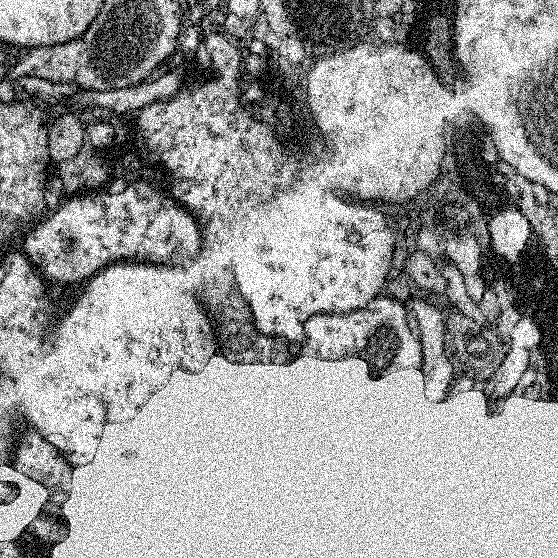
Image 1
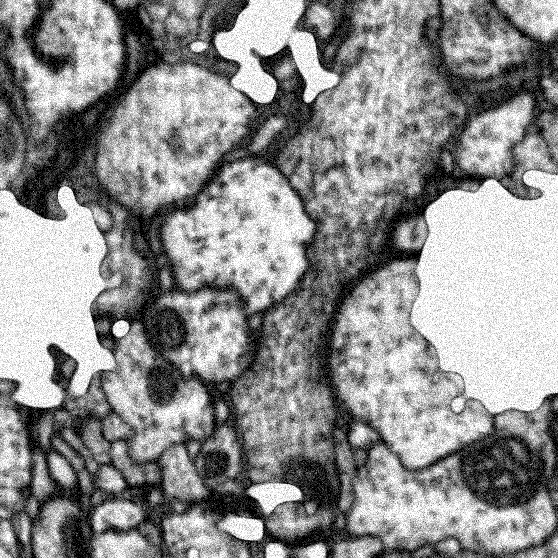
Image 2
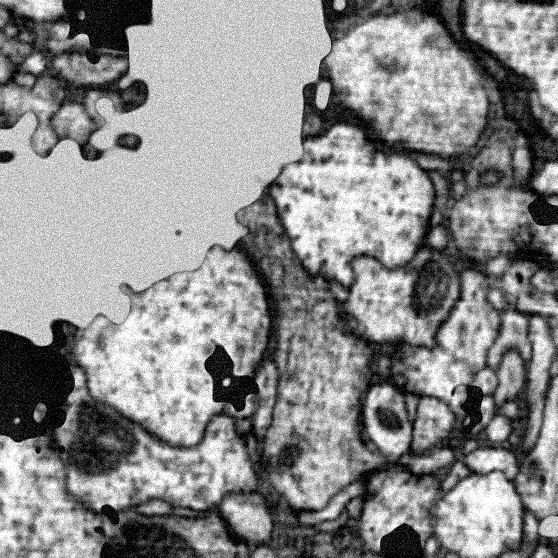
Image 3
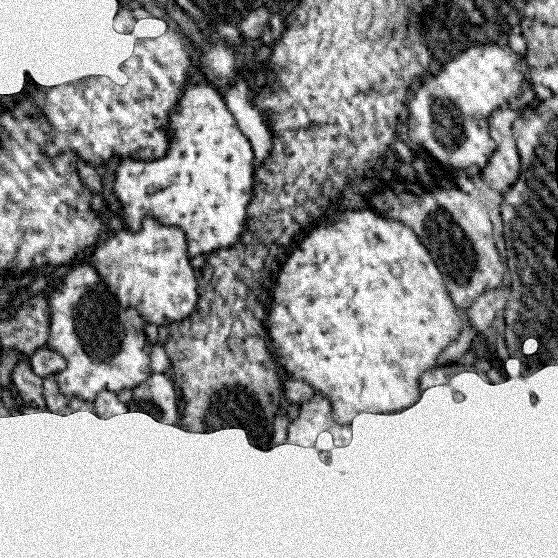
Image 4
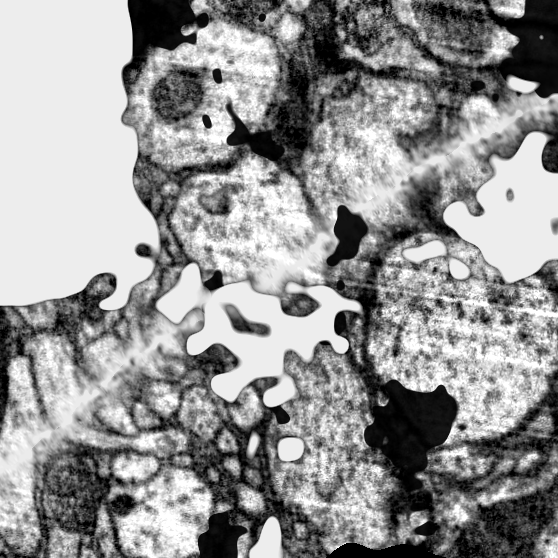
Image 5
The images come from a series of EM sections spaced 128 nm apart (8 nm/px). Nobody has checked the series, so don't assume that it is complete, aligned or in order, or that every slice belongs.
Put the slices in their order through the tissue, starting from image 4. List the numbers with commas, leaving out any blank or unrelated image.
4, 2, 3, 1, 5

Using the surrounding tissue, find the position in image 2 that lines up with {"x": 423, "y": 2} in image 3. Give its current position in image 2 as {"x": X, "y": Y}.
{"x": 161, "y": 45}

